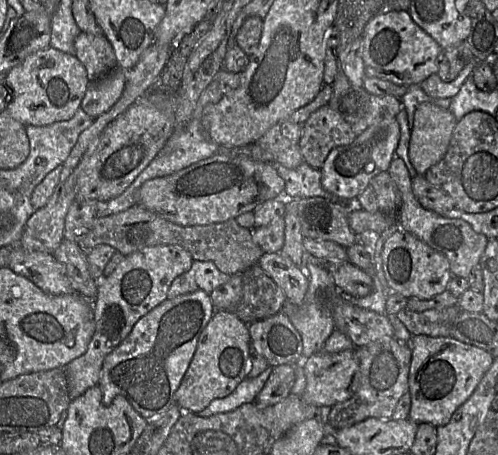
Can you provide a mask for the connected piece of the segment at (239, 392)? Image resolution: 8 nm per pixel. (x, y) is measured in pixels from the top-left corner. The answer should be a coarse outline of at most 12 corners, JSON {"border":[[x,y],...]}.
{"border":[[271,371],[245,378],[197,415],[208,417],[254,402]]}

